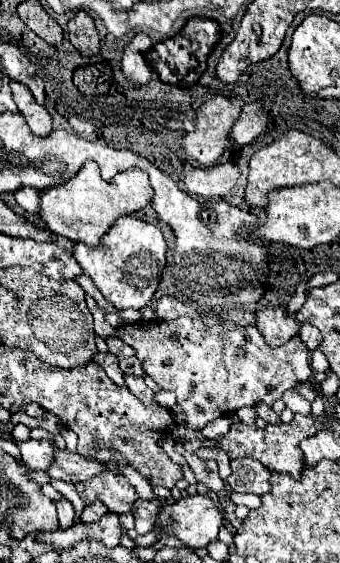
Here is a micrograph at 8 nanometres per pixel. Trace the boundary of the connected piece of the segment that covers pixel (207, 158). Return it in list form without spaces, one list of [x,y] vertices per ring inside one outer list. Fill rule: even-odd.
[[[216,95],[196,111],[194,131],[182,137],[182,149],[202,167],[214,165],[228,147],[228,131],[236,123],[244,101]]]

